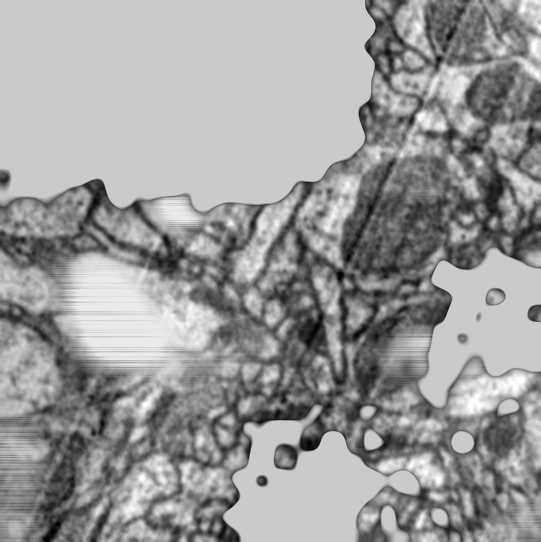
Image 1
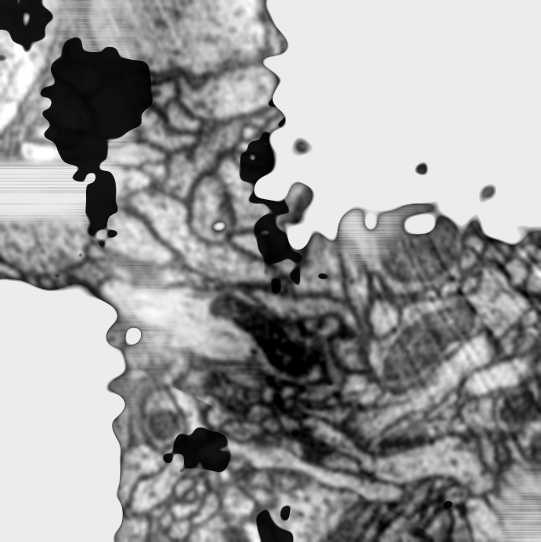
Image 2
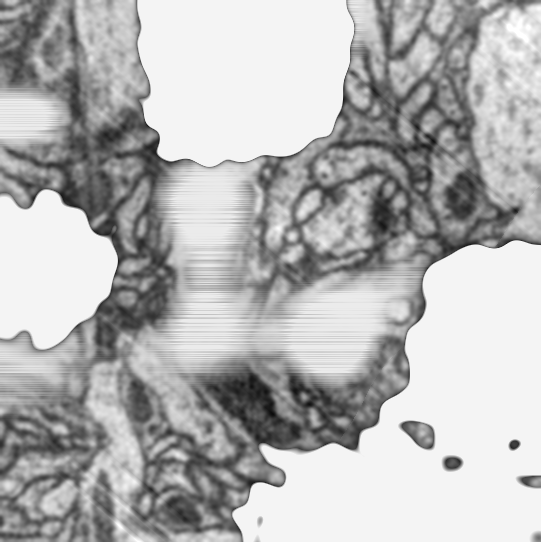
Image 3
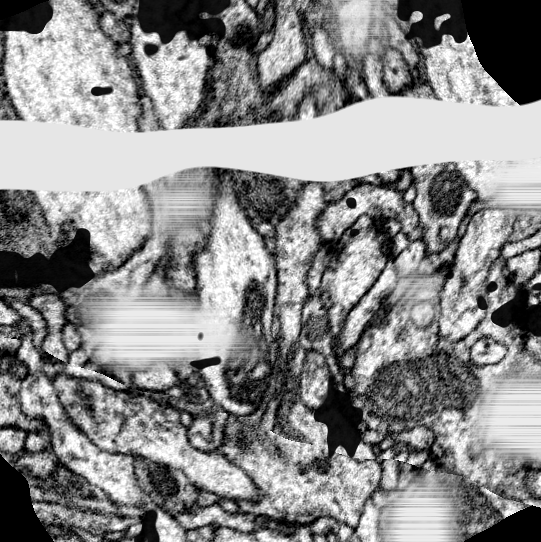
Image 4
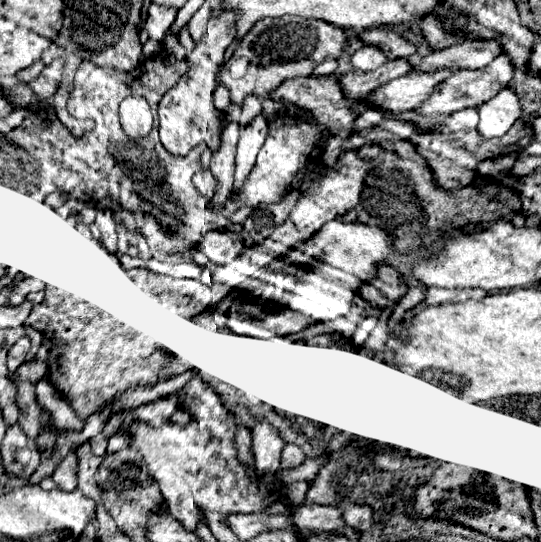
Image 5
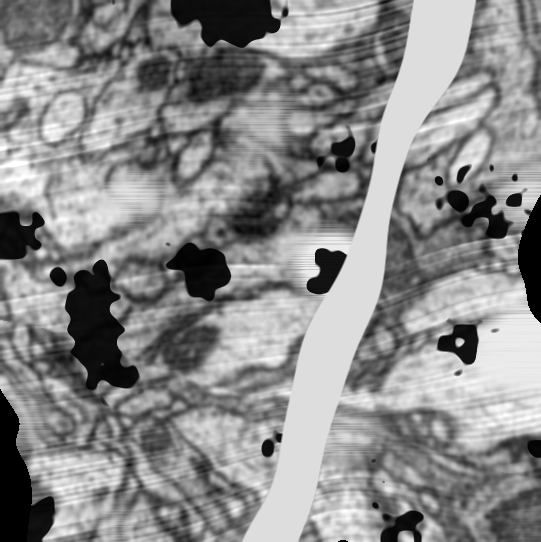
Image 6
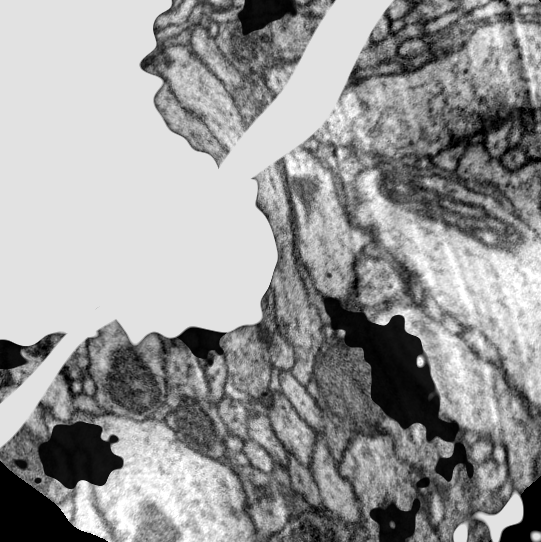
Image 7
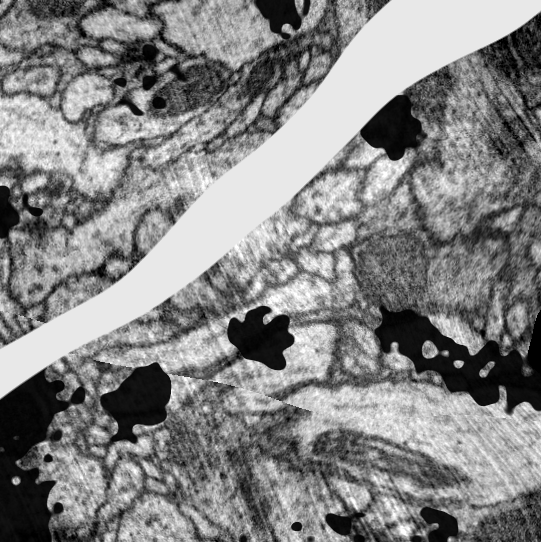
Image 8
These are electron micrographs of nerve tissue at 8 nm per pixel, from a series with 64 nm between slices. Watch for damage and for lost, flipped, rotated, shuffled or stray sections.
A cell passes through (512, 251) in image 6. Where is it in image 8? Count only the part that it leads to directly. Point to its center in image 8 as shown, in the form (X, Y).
(517, 319)

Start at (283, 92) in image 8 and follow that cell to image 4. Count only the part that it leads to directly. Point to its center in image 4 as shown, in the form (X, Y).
(337, 217)

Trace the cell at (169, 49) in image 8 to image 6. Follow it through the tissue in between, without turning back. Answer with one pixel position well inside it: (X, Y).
(137, 31)

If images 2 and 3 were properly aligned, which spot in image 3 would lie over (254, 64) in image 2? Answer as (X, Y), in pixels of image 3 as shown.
(487, 190)

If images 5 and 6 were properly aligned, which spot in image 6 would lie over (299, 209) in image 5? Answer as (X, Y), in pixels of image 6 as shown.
(244, 253)

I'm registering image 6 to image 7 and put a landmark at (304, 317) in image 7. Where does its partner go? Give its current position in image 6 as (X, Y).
(274, 266)

